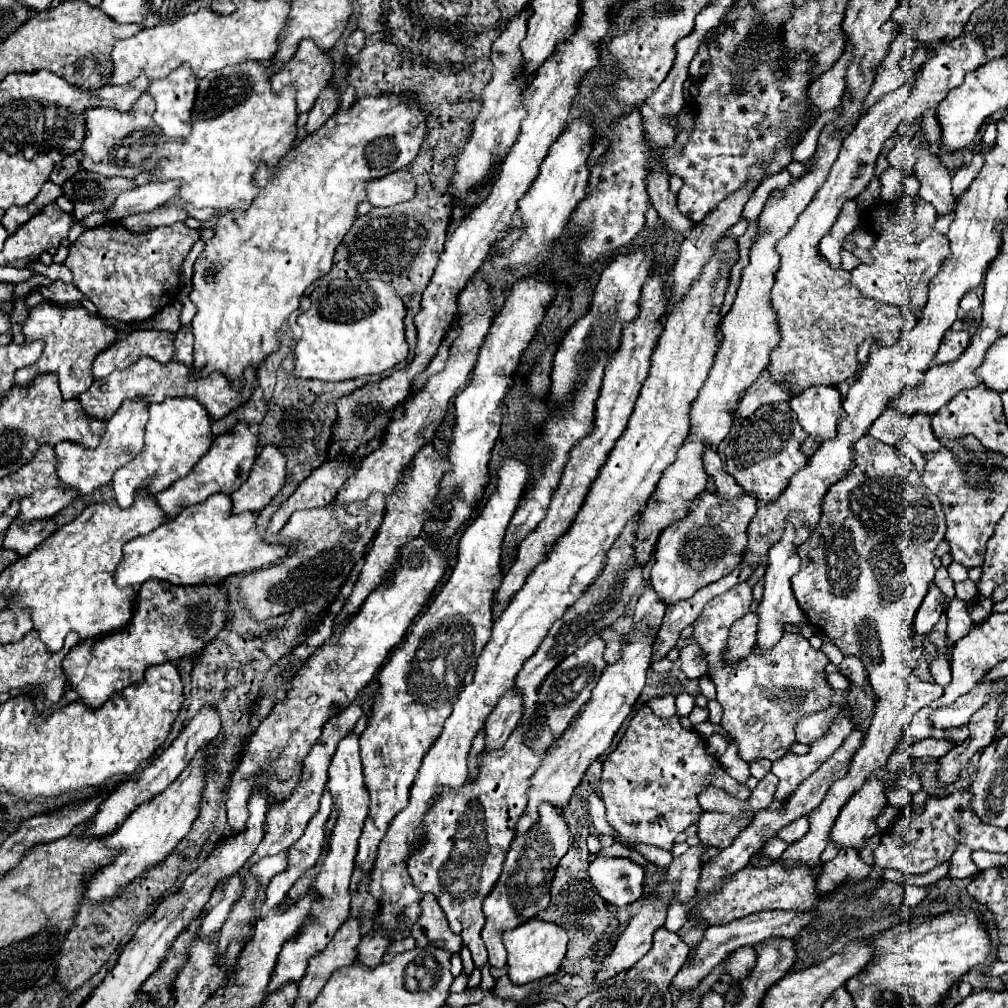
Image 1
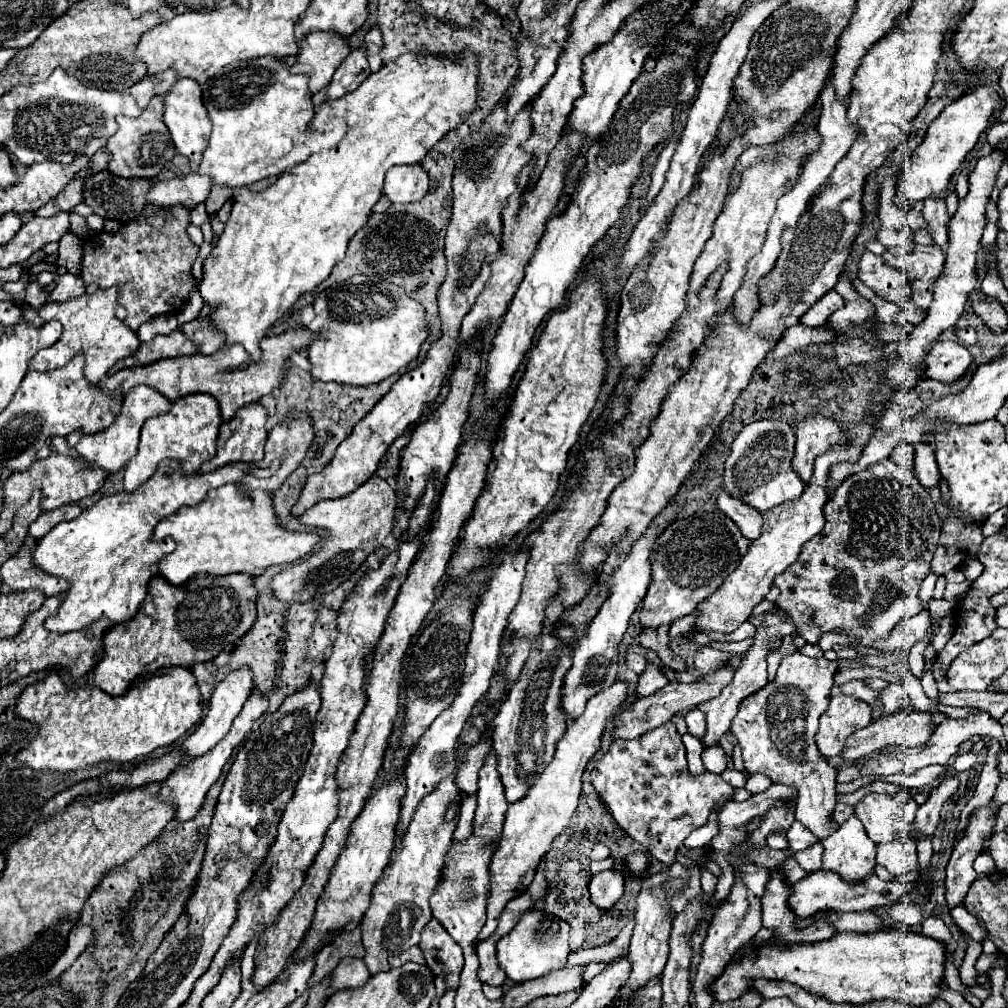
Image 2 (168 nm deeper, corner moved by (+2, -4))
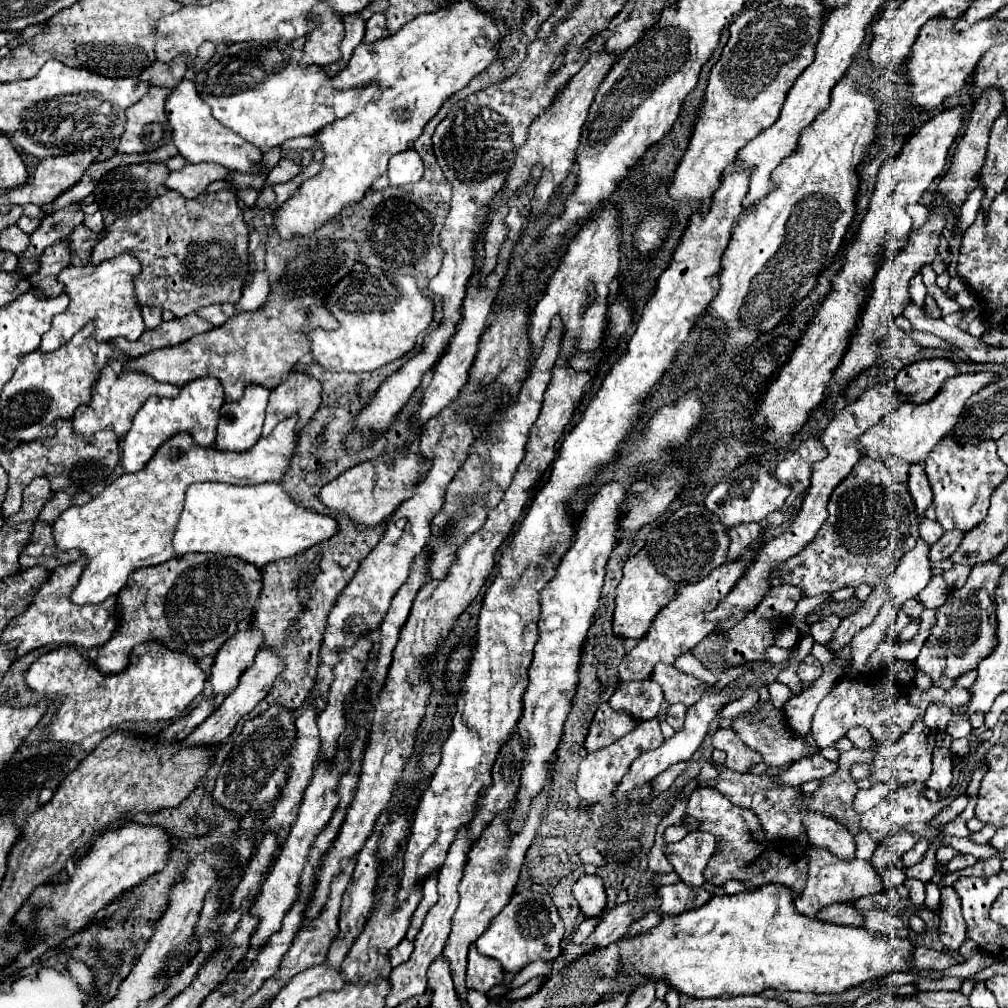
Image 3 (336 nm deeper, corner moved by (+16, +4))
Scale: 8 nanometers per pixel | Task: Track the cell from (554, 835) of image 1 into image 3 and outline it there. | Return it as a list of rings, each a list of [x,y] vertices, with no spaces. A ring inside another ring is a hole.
[[[472,944],[468,954],[468,978],[466,978],[468,988],[486,994],[490,992],[490,988],[502,984],[502,978],[504,978],[504,968],[500,966],[500,962],[480,956],[476,946]]]

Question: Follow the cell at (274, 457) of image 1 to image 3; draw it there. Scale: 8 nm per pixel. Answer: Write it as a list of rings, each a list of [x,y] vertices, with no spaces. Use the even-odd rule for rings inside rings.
[[[290,372],[290,376],[280,382],[270,392],[270,402],[266,408],[266,420],[262,428],[262,436],[268,436],[278,422],[298,414],[298,430],[310,422],[314,412],[322,402],[322,386],[314,376],[302,372]]]

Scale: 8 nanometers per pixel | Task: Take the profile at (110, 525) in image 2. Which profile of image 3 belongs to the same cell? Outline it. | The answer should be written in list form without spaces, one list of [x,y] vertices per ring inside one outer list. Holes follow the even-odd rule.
[[[290,416],[282,420],[270,436],[262,436],[252,448],[246,452],[228,452],[228,450],[216,450],[216,448],[202,448],[194,442],[192,434],[182,432],[168,442],[164,442],[152,460],[138,472],[126,472],[118,480],[114,480],[110,486],[102,490],[94,500],[90,500],[84,506],[72,506],[60,514],[60,518],[54,522],[54,540],[56,548],[60,550],[70,550],[70,548],[80,548],[88,560],[84,574],[80,576],[80,582],[76,590],[72,592],[72,602],[74,604],[100,604],[108,596],[118,594],[124,586],[128,576],[144,566],[156,566],[166,560],[172,560],[176,552],[172,550],[172,534],[176,530],[182,504],[184,504],[184,494],[190,484],[194,482],[230,482],[238,486],[254,486],[254,484],[264,484],[264,482],[280,482],[284,474],[288,472],[288,466],[294,458],[296,446],[298,446],[298,432],[296,432],[298,418]]]

